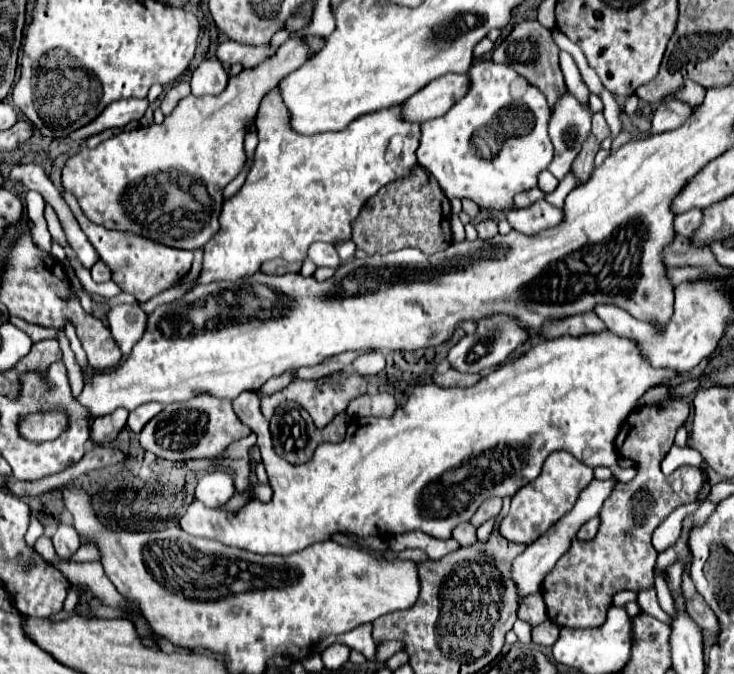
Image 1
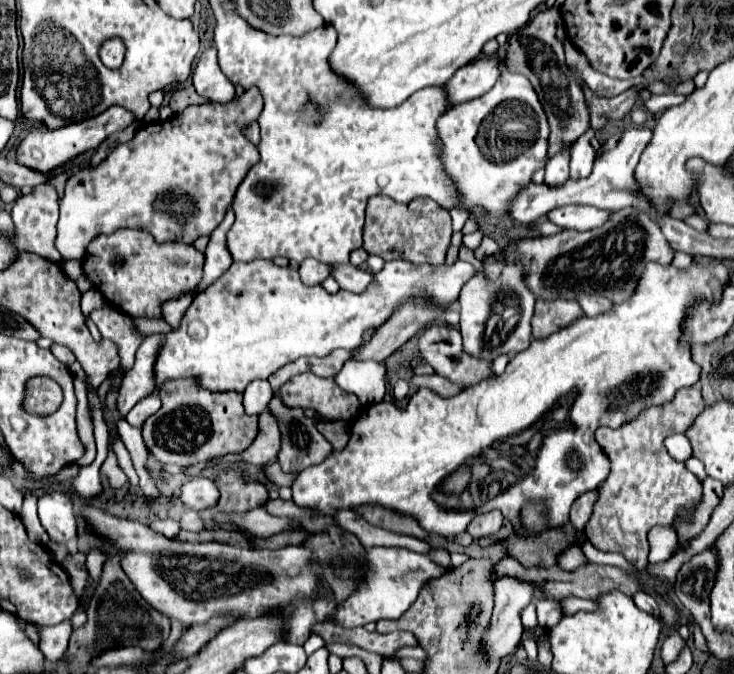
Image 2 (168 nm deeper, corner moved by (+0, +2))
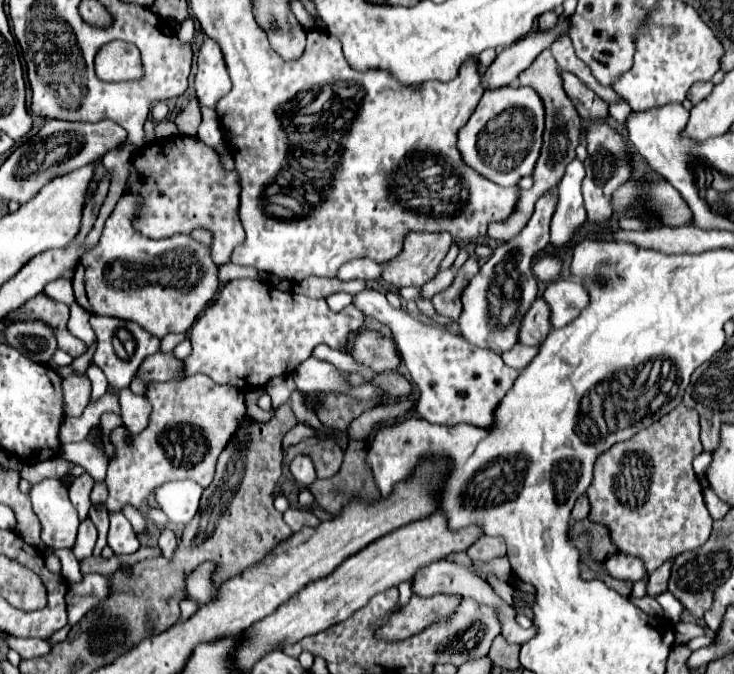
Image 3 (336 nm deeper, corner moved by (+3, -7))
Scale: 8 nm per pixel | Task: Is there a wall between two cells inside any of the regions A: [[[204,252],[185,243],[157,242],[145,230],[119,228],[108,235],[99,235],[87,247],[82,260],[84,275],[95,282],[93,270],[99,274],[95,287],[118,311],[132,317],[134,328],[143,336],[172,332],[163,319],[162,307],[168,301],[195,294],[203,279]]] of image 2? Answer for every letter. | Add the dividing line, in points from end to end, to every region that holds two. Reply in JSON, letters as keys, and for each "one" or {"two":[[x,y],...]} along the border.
{"A":{"two":[[132,318],[147,317],[162,318]]}}

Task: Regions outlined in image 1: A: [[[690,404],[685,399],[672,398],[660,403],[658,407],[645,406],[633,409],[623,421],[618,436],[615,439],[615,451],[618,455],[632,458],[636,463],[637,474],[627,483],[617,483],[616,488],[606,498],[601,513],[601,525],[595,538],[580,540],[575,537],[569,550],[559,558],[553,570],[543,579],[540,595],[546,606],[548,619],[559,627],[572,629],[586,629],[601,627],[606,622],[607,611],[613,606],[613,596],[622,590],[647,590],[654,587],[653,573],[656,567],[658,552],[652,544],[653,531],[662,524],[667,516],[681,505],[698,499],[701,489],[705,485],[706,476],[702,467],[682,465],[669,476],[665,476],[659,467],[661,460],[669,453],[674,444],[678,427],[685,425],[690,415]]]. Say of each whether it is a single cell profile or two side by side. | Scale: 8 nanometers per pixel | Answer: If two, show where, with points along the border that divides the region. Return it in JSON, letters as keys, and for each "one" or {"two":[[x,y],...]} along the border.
{"A":"one"}

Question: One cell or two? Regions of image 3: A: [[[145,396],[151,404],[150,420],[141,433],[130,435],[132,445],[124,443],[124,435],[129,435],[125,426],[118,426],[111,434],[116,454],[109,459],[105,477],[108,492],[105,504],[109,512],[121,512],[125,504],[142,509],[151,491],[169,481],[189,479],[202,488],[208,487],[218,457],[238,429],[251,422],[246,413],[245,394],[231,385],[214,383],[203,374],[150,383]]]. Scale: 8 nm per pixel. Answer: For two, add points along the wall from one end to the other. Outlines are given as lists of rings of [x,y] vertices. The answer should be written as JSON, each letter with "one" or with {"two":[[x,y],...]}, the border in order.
{"A":"one"}

